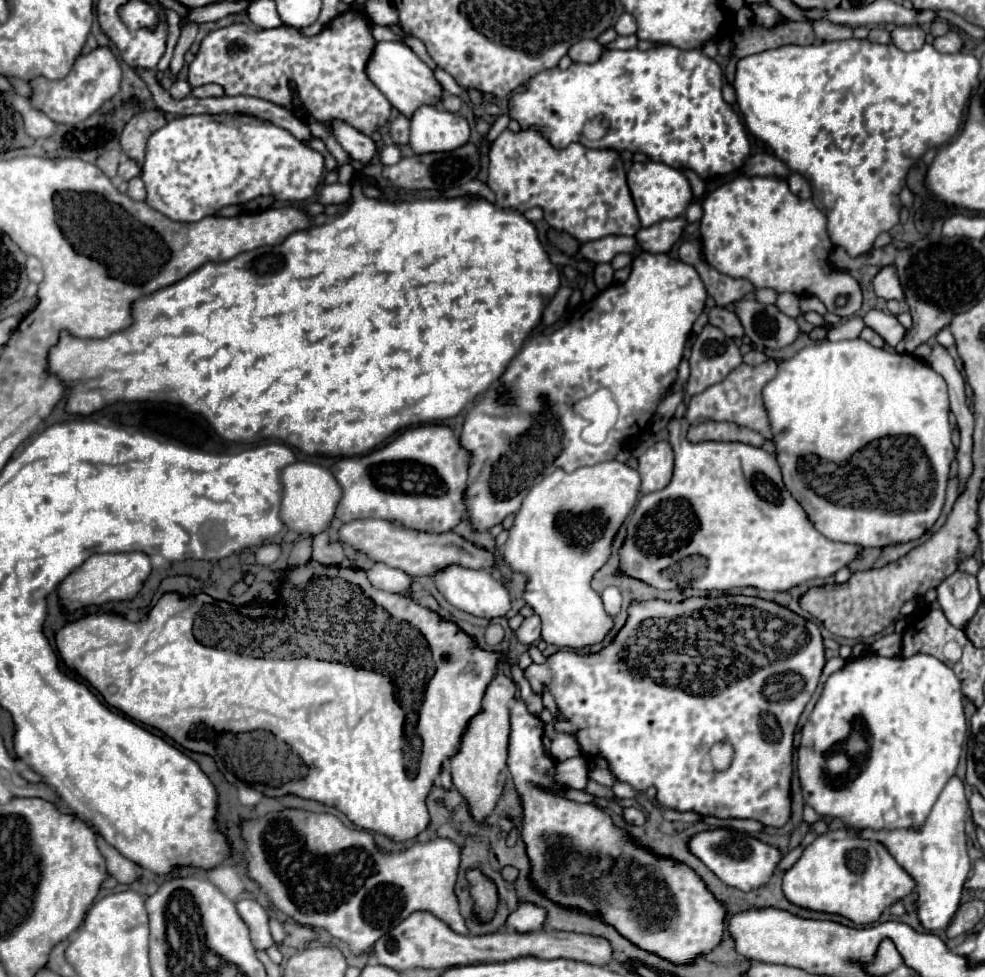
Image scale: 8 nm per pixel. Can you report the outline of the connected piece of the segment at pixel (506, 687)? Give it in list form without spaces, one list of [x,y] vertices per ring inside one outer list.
[[[495,676],[483,698],[483,712],[477,714],[463,736],[461,750],[449,760],[449,772],[453,776],[453,786],[465,798],[469,814],[477,824],[483,824],[487,816],[497,808],[503,796],[505,774],[507,774],[507,740],[511,734],[511,714],[509,704],[515,698],[517,686],[507,676]]]

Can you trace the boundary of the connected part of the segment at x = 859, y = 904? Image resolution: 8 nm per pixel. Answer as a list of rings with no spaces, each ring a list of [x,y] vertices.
[[[847,828],[817,836],[815,842],[811,842],[805,848],[797,864],[789,868],[783,876],[783,892],[791,904],[807,908],[807,910],[815,910],[815,912],[839,914],[859,926],[877,922],[883,910],[887,910],[897,900],[909,896],[913,888],[915,888],[915,880],[895,862],[895,858],[887,852],[887,848],[883,848],[883,844],[875,840],[863,840],[857,834],[847,834]]]

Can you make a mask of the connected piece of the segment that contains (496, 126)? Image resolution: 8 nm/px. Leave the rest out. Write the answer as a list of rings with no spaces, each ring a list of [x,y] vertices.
[[[504,114],[496,118],[487,135],[487,138],[491,143],[493,143],[499,134],[508,127],[510,120],[511,119],[508,114]]]

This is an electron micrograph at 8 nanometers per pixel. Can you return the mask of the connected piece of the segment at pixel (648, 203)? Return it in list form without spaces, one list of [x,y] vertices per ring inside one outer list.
[[[635,162],[627,172],[627,184],[629,184],[629,190],[631,190],[631,196],[633,196],[633,202],[635,202],[643,228],[659,222],[659,220],[665,220],[665,218],[671,220],[671,218],[685,214],[685,210],[693,198],[689,180],[679,170],[675,170],[667,164],[661,164],[661,162],[647,162],[647,164]]]

